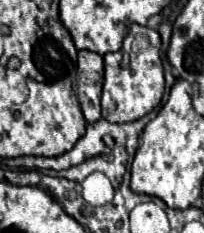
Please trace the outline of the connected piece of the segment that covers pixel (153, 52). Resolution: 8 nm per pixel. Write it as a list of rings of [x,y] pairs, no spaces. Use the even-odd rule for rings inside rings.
[[[132,25],[124,37],[124,45],[116,53],[104,55],[106,79],[102,89],[102,117],[110,123],[128,123],[144,117],[156,105],[160,105],[164,95],[164,71],[160,59],[162,39],[158,31],[142,25]]]

